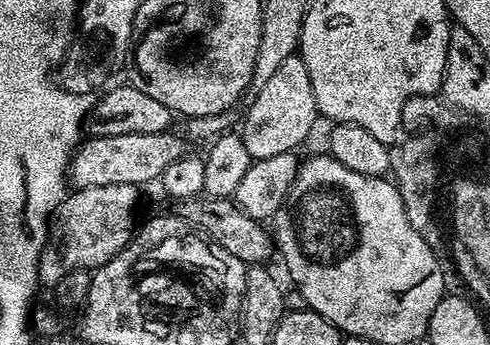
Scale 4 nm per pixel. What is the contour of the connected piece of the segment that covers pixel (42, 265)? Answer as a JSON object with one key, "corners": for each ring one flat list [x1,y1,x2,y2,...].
{"corners":[[100,185,71,190,48,224,46,243,37,261,39,284,53,289,68,273,90,271,112,261,112,257,134,238,138,194,140,188,136,185]]}

